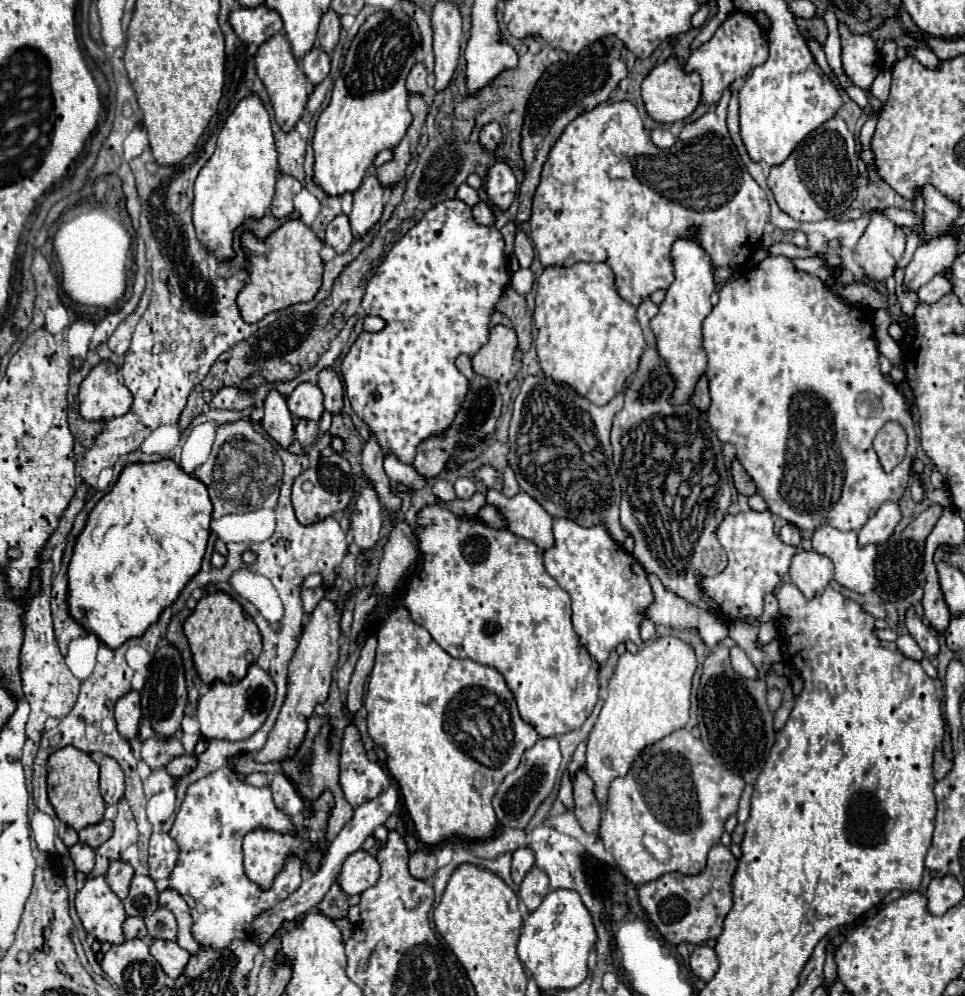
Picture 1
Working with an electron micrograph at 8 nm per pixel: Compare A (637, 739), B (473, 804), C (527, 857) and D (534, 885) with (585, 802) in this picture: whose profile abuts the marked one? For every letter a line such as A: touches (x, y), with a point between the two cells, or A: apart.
A: touches (593, 787)
B: apart
C: apart
D: apart

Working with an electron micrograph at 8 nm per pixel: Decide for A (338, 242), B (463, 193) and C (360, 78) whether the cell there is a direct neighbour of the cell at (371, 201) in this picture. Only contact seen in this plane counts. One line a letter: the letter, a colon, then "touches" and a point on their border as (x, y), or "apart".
A: touches (351, 227)
B: apart
C: touches (360, 185)

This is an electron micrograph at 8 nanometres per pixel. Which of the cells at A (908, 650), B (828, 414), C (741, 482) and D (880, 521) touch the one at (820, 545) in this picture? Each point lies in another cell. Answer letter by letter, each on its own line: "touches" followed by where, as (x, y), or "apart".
A: apart
B: touches (834, 527)
C: apart
D: touches (859, 544)

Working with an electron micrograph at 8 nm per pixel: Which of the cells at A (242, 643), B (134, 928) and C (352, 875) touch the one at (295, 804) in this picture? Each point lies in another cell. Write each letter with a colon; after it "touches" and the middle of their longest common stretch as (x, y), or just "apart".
A: apart
B: apart
C: apart

